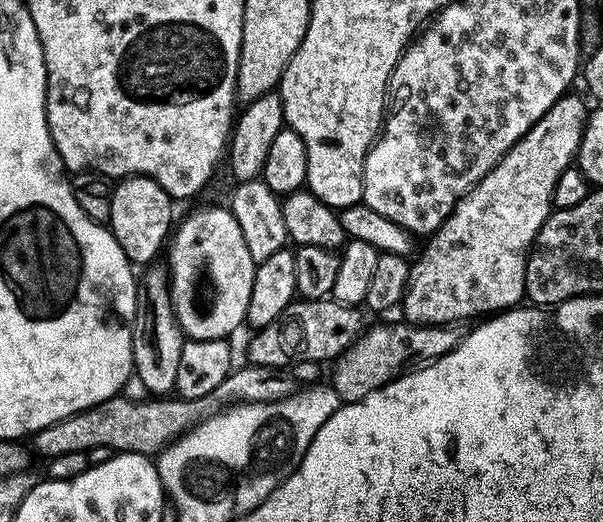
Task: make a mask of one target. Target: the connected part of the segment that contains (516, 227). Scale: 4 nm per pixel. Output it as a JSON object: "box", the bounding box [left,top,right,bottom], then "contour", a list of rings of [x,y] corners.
{"box":[402,94,586,326],"contour":[[[565,94],[558,102],[554,102],[554,106],[550,106],[550,110],[546,110],[546,114],[538,118],[534,126],[530,126],[528,133],[521,140],[516,140],[511,150],[456,203],[456,207],[444,219],[444,225],[431,233],[424,253],[415,257],[408,273],[408,289],[402,301],[403,319],[407,323],[452,326],[457,323],[455,320],[499,314],[517,307],[525,299],[526,257],[532,250],[540,227],[554,211],[553,192],[558,178],[575,161],[576,152],[580,149],[586,107],[578,97],[572,95]]]}

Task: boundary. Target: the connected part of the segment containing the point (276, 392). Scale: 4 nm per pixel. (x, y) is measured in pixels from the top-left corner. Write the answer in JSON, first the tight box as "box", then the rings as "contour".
{"box":[35,364,297,458],"contour":[[[257,364],[243,367],[237,367],[229,372],[222,383],[214,386],[214,390],[210,390],[210,394],[193,400],[129,398],[124,394],[111,396],[106,402],[98,402],[98,406],[90,406],[70,418],[62,418],[46,426],[41,432],[35,433],[36,448],[44,458],[89,452],[95,448],[110,448],[113,453],[156,454],[188,432],[193,425],[201,424],[206,418],[210,418],[215,412],[227,406],[239,402],[261,404],[270,400],[281,400],[297,391],[296,381],[283,368],[267,368]]]}

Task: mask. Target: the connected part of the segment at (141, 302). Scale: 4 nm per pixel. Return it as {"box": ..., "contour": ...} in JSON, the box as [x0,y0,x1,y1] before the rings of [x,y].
{"box":[132,262,186,394],"contour":[[[153,262],[143,272],[136,302],[136,323],[132,330],[132,367],[135,379],[142,382],[145,393],[168,394],[176,387],[178,358],[182,358],[186,337],[172,305],[172,286],[167,267]]]}

